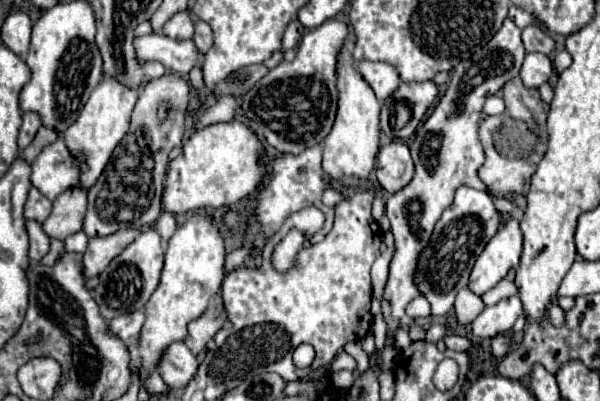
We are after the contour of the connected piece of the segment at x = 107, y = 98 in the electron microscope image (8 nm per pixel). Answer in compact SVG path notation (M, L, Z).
M101 79L97 89L91 93L87 105L83 107L77 121L65 131L65 143L73 155L73 159L81 165L85 165L85 171L79 175L79 187L87 191L97 183L101 171L105 169L105 163L109 163L113 149L117 143L125 137L125 131L129 131L129 115L133 111L133 105L137 101L137 91L131 91L123 87L119 81L113 79Z

